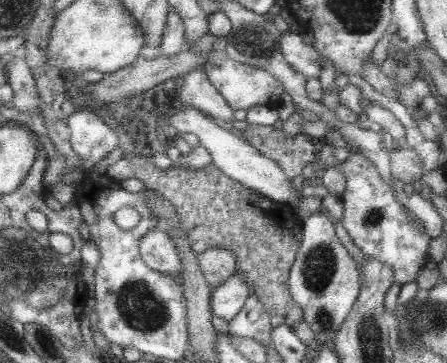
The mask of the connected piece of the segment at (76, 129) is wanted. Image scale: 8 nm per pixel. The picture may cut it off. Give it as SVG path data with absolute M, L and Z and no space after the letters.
M76 109L66 118L71 136L71 148L84 162L100 162L120 147L118 133L96 112Z

